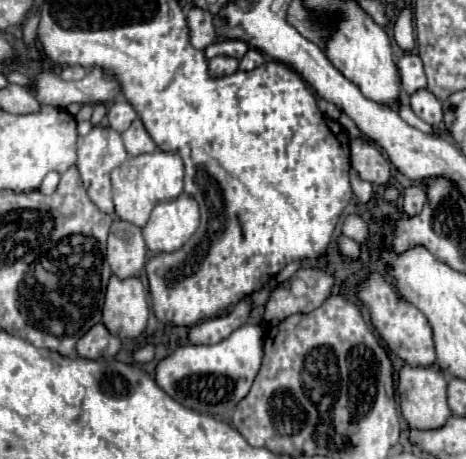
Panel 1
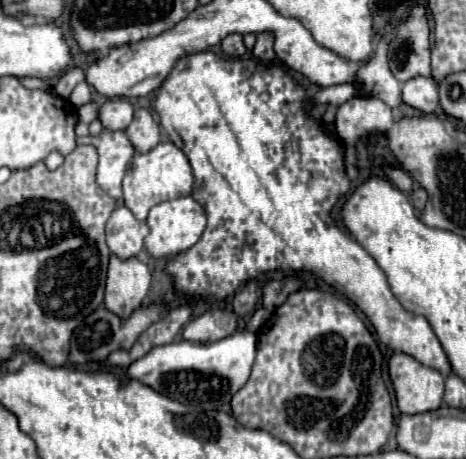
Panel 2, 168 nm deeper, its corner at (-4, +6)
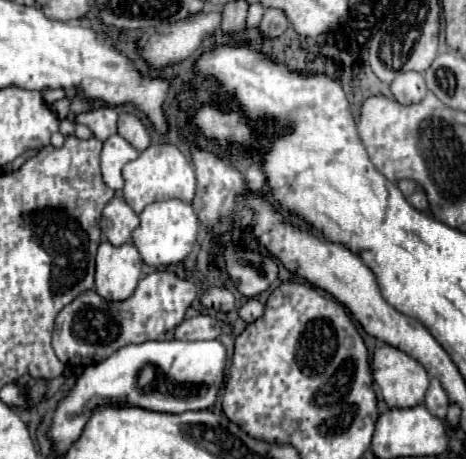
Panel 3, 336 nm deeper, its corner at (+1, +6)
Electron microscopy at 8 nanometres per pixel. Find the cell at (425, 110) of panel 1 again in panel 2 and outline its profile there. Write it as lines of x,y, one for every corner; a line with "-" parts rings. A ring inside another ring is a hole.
416,77
402,85
402,99
406,105
430,115
438,109
438,87
428,77

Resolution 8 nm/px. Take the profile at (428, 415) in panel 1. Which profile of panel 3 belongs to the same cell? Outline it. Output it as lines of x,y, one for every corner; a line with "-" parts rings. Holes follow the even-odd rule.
381,345
373,353
373,380
389,407
415,407
423,403
429,375
421,363
407,353

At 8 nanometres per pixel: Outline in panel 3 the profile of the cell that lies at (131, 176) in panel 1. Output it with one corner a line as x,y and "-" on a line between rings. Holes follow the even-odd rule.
157,143
147,147
135,161
123,167
123,179
125,179
123,197
137,215
149,203
155,203
155,201
179,199
179,201
191,203
195,197
195,169
191,161
175,145
169,145
169,143

